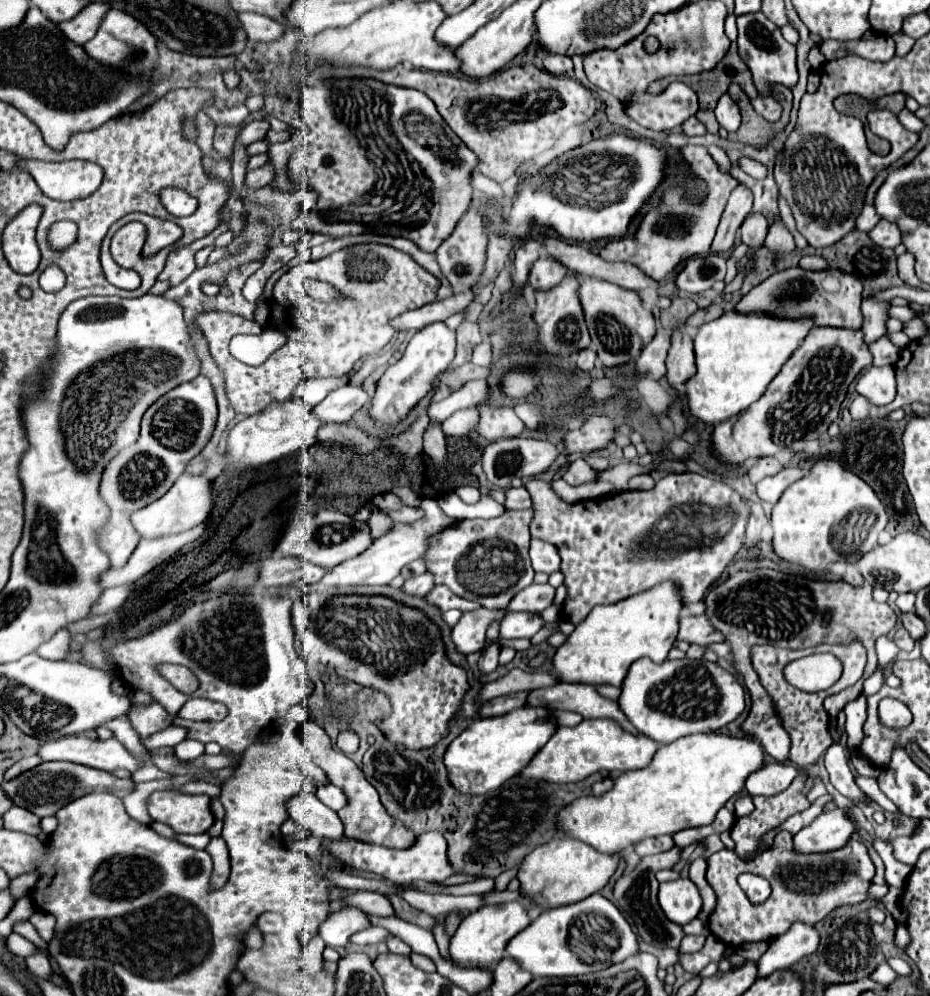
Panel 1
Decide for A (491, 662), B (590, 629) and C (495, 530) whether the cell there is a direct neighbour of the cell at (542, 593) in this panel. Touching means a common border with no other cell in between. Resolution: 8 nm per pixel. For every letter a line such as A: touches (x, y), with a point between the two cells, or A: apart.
A: apart
B: apart
C: touches (517, 593)

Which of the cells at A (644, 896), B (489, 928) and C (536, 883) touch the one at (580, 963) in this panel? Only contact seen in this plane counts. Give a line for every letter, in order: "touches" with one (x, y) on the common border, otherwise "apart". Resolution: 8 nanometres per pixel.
A: touches (618, 907)
B: touches (517, 933)
C: touches (571, 903)

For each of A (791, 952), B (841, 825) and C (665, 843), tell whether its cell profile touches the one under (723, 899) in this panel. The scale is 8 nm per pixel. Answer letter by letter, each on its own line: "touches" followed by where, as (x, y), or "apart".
A: touches (791, 924)
B: touches (819, 852)
C: apart

